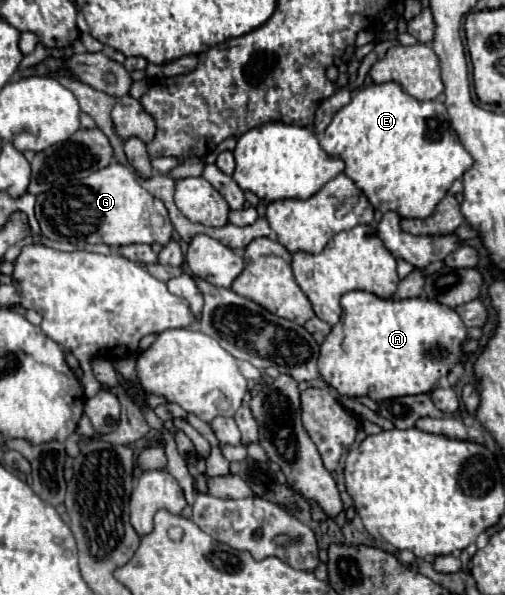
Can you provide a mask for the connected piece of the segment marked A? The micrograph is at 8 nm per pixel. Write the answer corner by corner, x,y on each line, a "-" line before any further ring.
352,290
344,294
340,302
344,314
340,322
332,326
332,332
320,346
318,368
322,378
342,396
370,396
372,400
386,400
408,394
426,394
438,384
440,378
448,376
448,372
464,356
462,344
468,340
468,326
450,306
442,306
440,302
428,300
424,296
394,300
380,298
364,290

